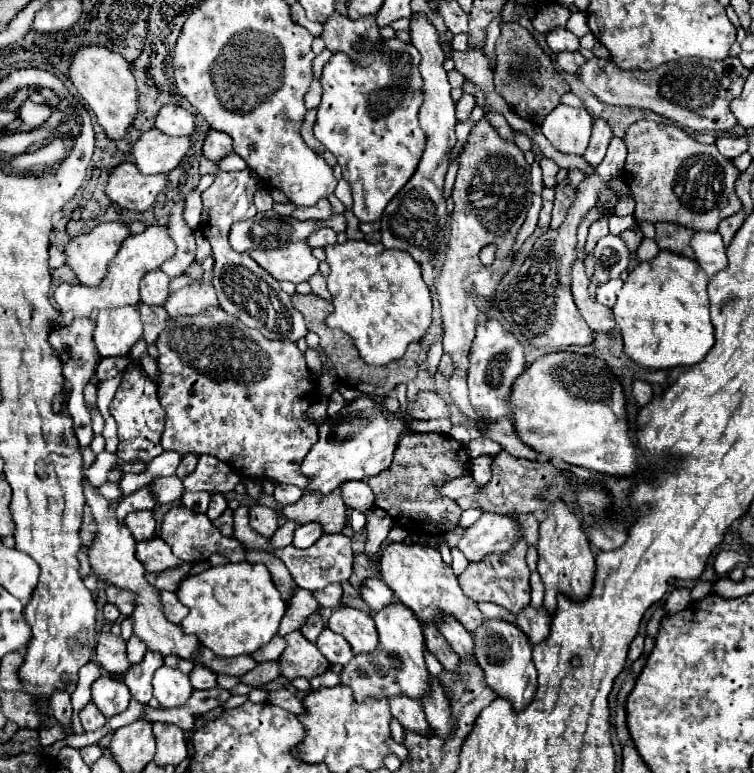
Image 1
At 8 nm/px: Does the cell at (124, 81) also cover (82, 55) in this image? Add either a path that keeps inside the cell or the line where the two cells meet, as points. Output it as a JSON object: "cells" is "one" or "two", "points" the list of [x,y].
{"cells":"one","points":[[98,74]]}

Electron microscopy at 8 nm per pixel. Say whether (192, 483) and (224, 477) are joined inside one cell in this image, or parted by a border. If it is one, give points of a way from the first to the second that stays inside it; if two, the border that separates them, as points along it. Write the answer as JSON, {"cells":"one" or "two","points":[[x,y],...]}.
{"cells":"one","points":[[194,488],[213,483]]}

